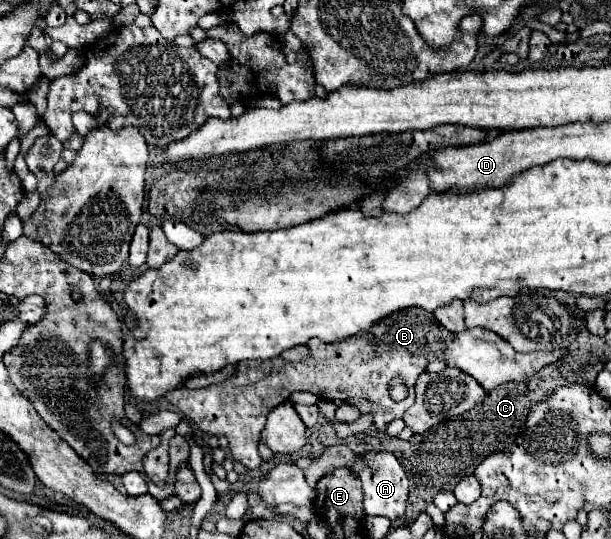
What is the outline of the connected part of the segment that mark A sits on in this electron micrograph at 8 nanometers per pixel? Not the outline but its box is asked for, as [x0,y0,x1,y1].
[348,452,408,520]

